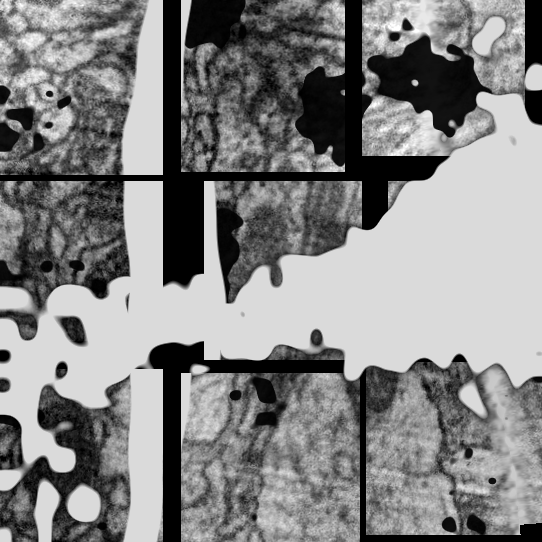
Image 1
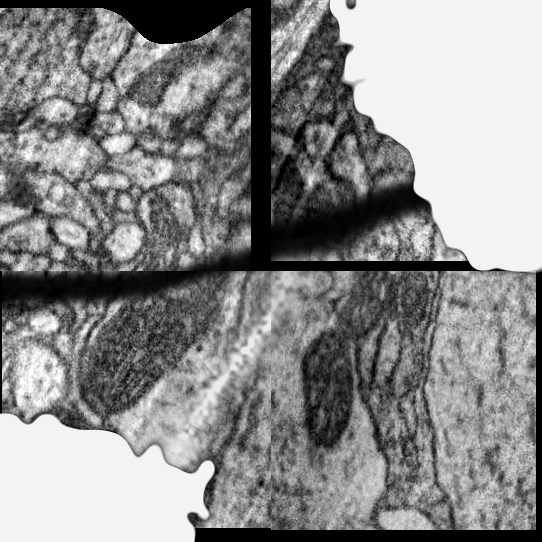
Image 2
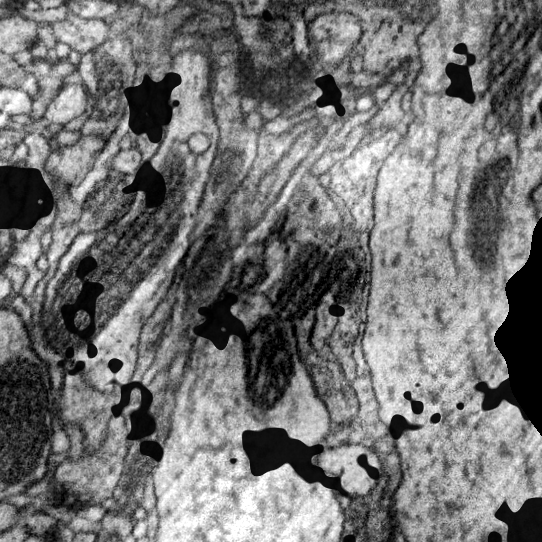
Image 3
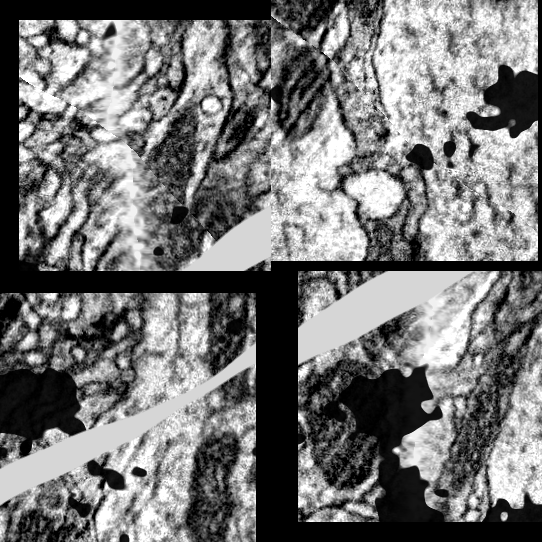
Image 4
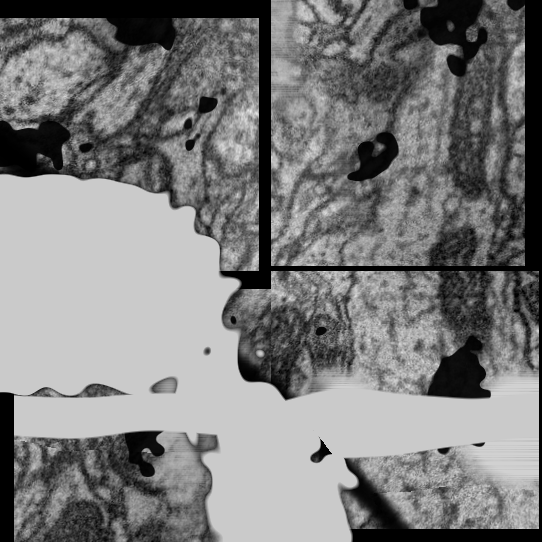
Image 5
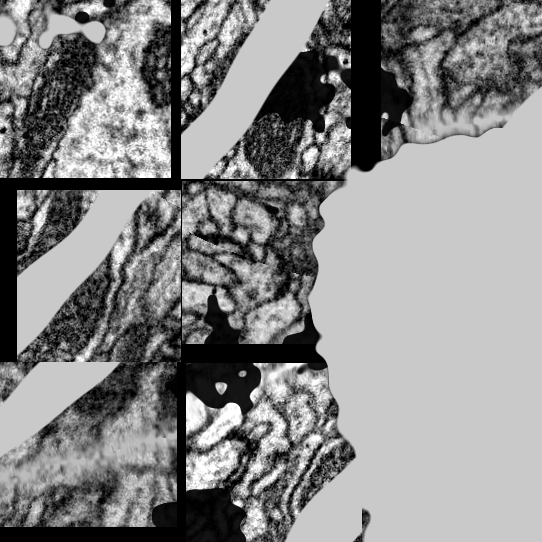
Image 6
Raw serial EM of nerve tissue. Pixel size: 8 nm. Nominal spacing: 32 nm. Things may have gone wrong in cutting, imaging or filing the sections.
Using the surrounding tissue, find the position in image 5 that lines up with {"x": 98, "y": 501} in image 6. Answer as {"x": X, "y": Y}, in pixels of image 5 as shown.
{"x": 375, "y": 206}

